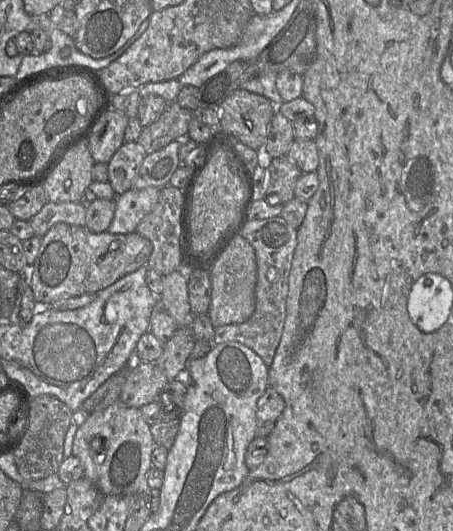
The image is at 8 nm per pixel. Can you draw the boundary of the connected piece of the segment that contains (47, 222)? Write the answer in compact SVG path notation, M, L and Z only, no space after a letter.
M48 201L30 220L35 236L43 237L57 223L85 226L86 204L79 202L53 203Z

